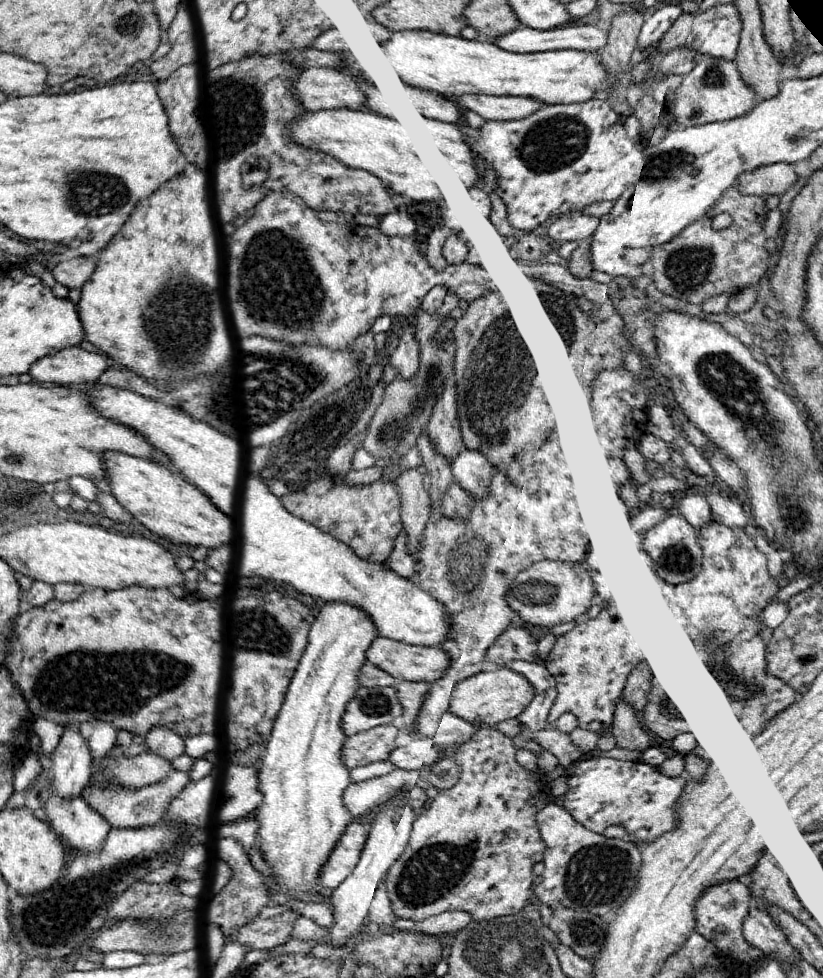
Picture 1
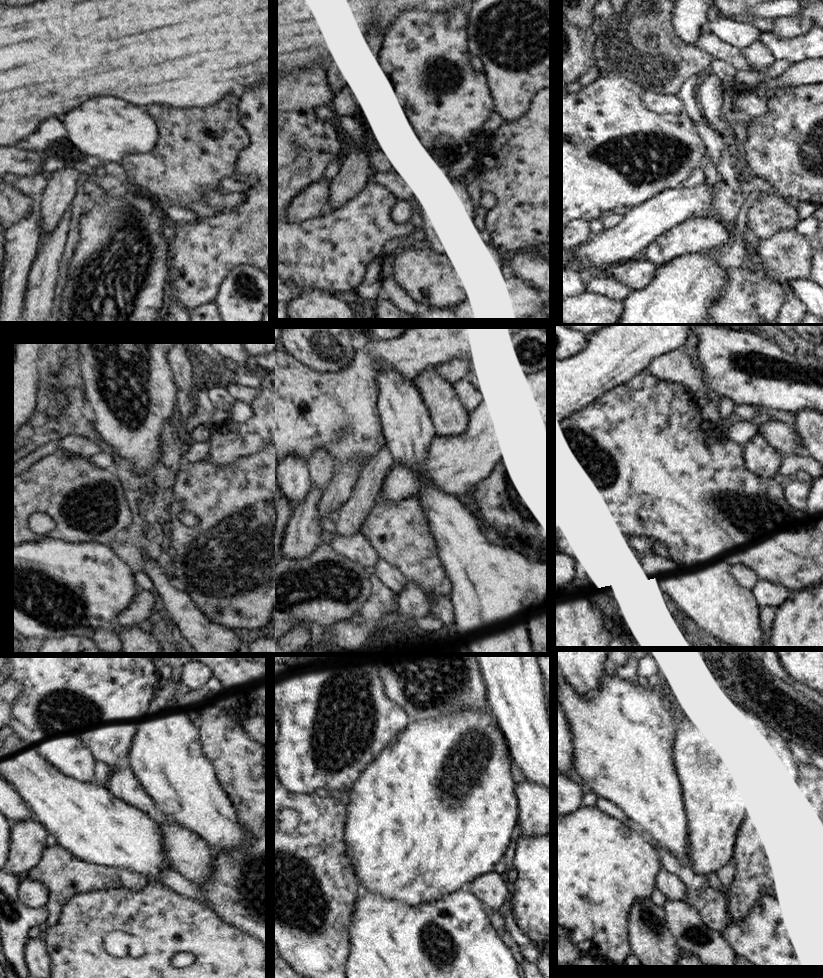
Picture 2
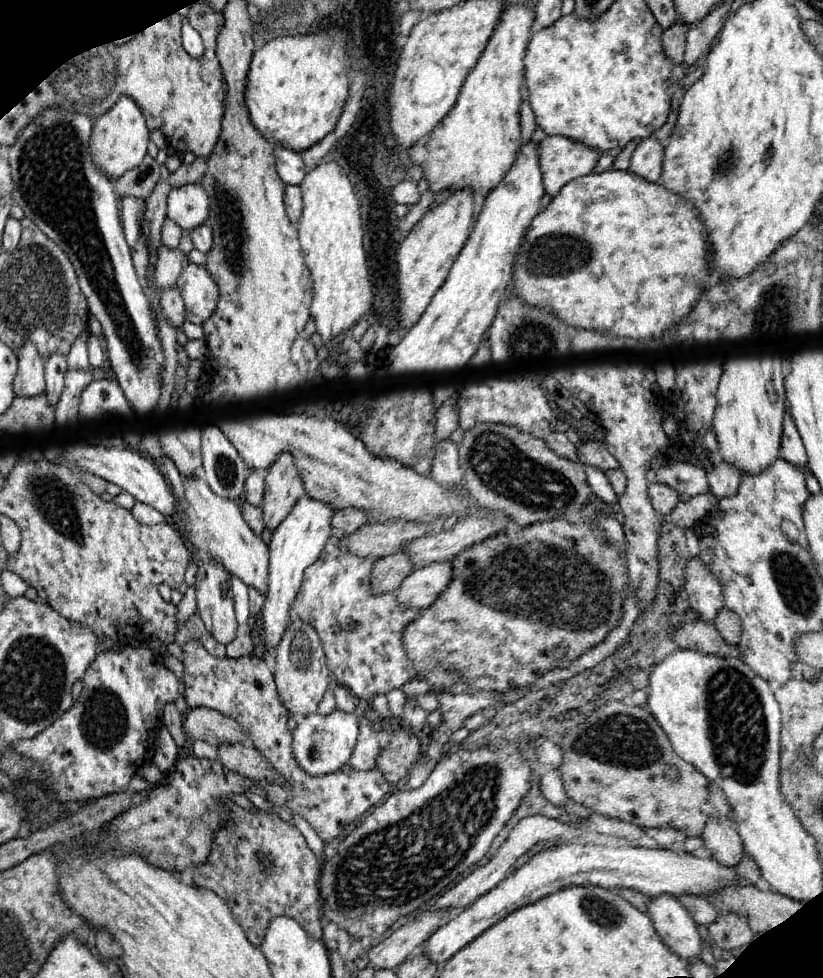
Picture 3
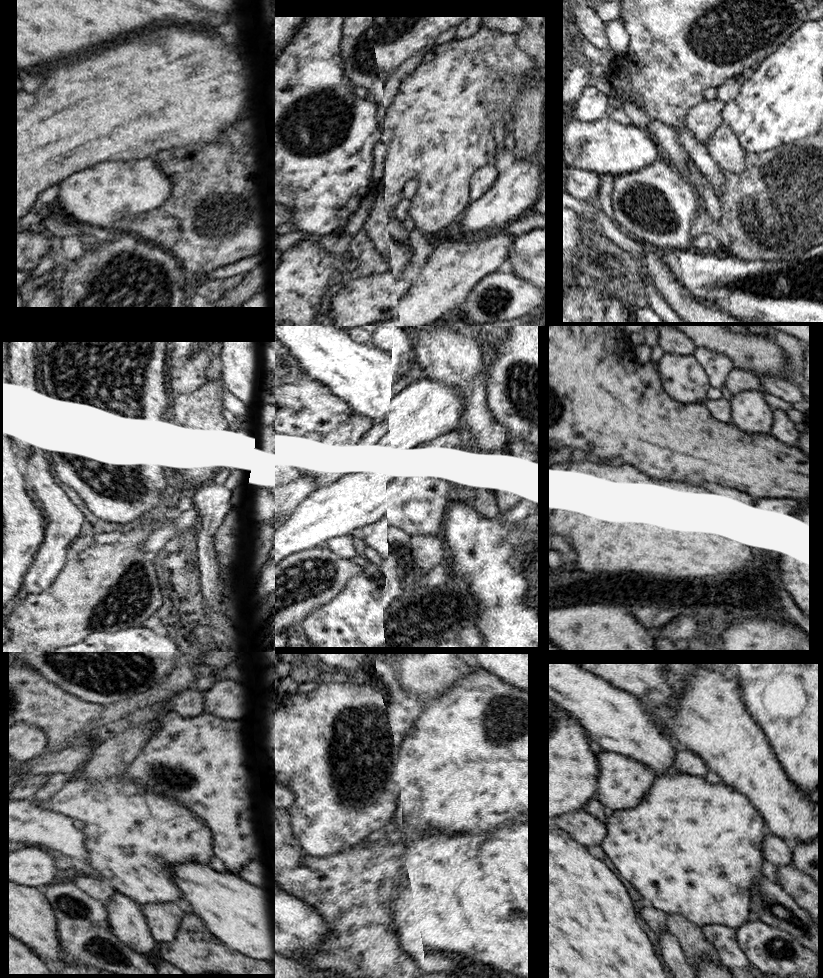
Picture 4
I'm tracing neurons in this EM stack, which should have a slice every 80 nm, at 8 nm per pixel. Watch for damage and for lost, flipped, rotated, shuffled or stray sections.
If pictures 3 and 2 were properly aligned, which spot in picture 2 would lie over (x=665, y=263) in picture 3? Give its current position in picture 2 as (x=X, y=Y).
(x=399, y=836)

